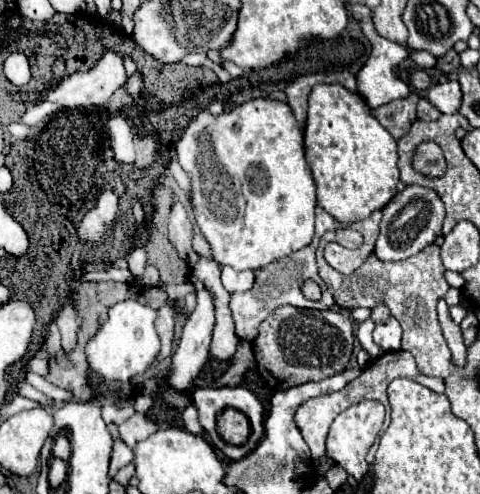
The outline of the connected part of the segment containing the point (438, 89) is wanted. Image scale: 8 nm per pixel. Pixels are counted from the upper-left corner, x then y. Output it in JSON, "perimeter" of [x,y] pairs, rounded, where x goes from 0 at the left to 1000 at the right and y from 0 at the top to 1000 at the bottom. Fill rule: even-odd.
{"perimeter":[[[931,164],[931,168],[915,168],[902,172],[894,180],[890,200],[919,225],[919,229],[952,229],[965,188],[960,188],[960,172],[956,164]]]}

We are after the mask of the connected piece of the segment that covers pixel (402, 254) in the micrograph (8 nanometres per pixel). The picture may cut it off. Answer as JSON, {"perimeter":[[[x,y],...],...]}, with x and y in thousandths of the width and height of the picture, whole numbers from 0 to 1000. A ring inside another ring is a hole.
{"perimeter":[[[848,374],[798,419],[794,472],[781,492],[781,516],[794,528],[835,528],[835,524],[869,516],[877,504],[898,496],[919,476],[923,443],[927,443],[927,419],[919,399],[902,383],[877,379],[877,374]],[[869,403],[881,411],[869,431],[835,431],[848,415],[856,415]]]}

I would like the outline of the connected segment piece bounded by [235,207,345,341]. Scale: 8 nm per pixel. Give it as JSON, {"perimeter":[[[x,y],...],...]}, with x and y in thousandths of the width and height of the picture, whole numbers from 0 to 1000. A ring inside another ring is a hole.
{"perimeter":[[[660,419],[656,480],[652,480],[648,496],[640,496],[640,500],[631,500],[631,504],[623,504],[623,508],[615,508],[615,512],[590,520],[590,528],[573,528],[573,532],[565,532],[565,536],[556,536],[556,540],[548,540],[548,545],[540,545],[540,549],[535,549],[531,581],[527,581],[523,589],[515,589],[515,593],[490,593],[490,666],[494,666],[494,678],[498,678],[502,686],[527,690],[527,686],[540,678],[540,658],[573,630],[573,626],[565,626],[565,601],[569,601],[569,597],[581,601],[581,609],[585,609],[581,617],[615,617],[615,621],[631,621],[631,626],[648,626],[648,621],[656,621],[656,626],[694,626],[694,621],[698,621],[698,601],[694,601],[694,593],[681,585],[677,569],[673,569],[673,565],[665,561],[665,553],[660,553],[656,504],[660,504],[669,480],[677,476],[677,468],[685,468],[685,464],[706,464],[706,460],[719,460],[719,455],[710,455],[710,451],[698,447],[690,435],[681,435],[669,419]],[[635,565],[652,565],[652,569],[660,569],[660,573],[669,577],[669,585],[673,585],[673,605],[669,605],[669,609],[648,613],[644,605],[631,601],[631,593],[627,593],[627,573],[631,573]]]}

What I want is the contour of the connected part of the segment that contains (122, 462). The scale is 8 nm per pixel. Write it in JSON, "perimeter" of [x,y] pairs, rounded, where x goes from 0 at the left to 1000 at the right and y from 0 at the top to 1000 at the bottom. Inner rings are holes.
{"perimeter":[[[252,889],[240,893],[235,917],[231,917],[227,960],[242,960],[242,953],[279,931],[277,909],[269,909]]]}

